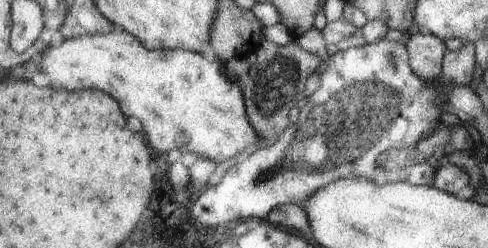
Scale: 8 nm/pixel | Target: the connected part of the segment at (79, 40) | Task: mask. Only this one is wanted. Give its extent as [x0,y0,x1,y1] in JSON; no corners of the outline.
[43,28,264,163]

